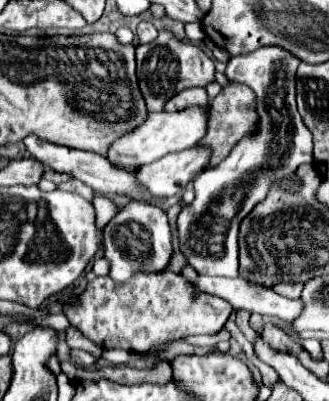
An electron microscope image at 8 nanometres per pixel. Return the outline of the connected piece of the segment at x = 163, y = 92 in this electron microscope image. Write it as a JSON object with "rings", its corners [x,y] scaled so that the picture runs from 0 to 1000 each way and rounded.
{"rings":[[[492,77],[474,102],[413,117],[413,192],[450,282],[492,277],[505,252],[571,217],[626,217],[650,207],[650,182],[657,172],[644,147],[608,117],[571,102],[541,102],[511,77]]]}

